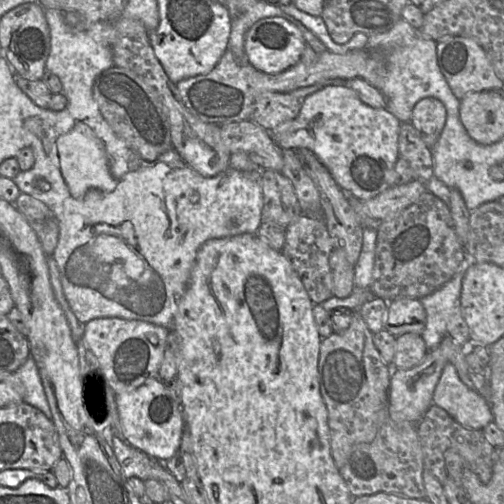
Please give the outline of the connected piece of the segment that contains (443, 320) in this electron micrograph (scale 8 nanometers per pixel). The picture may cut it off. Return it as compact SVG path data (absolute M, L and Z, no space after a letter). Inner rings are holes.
M463 261L456 274L441 288L420 300L426 311L425 327L421 334L428 351L440 346L447 335L447 322L459 307L462 279L470 261Z

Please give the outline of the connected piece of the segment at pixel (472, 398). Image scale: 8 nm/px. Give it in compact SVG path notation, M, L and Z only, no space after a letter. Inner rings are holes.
M449 362L442 370L432 402L468 429L483 430L493 421L490 404L460 380Z

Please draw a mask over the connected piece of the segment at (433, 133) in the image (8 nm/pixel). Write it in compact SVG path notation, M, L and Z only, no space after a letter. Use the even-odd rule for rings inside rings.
M422 98L415 104L412 110L410 123L417 130L428 148L432 148L438 141L445 122L446 108L436 98Z

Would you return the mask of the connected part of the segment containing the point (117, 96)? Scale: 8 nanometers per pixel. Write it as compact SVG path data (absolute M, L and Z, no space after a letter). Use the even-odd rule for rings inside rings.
M112 66L96 76L92 93L106 122L142 159L156 160L173 148L170 126L160 98L140 76L128 69Z

